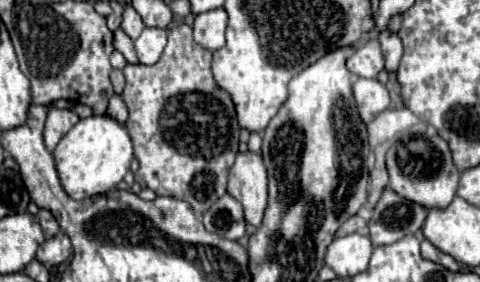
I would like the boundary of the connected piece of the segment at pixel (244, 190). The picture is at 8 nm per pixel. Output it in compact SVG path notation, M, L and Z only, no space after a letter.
M246 150L236 156L234 166L230 168L228 194L242 202L246 222L258 228L268 206L268 174L262 154Z

